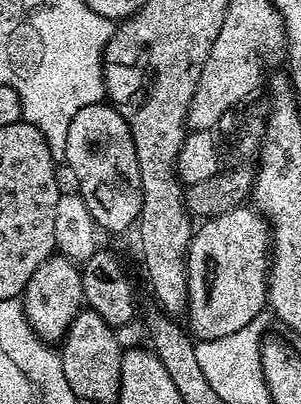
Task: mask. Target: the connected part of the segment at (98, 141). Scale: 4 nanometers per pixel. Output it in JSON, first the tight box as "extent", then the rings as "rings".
{"extent":[65,103,143,233],"rings":[[[100,103],[81,107],[69,123],[69,135],[65,139],[65,165],[75,176],[77,192],[85,207],[93,215],[100,230],[123,233],[139,220],[143,192],[141,171],[137,167],[137,151],[131,128],[110,104]]]}

